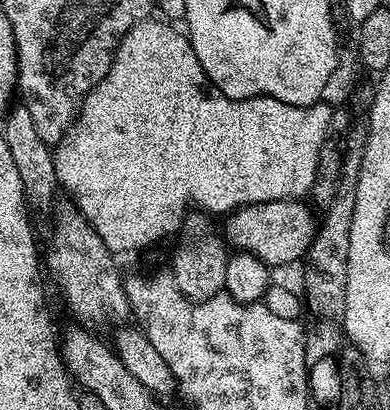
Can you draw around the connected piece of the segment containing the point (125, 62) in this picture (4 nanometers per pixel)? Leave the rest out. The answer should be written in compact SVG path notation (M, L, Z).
M149 18L147 20L143 20L142 22L138 22L130 29L130 31L126 33L126 35L122 38L122 42L118 46L116 57L110 66L110 70L106 74L106 78L102 78L102 82L98 82L98 86L91 88L87 96L84 97L84 102L80 106L76 123L68 129L66 135L64 135L64 139L60 141L54 152L54 159L56 161L56 178L59 187L63 189L63 191L65 188L65 190L72 195L71 203L75 205L75 207L79 208L80 213L88 219L90 226L92 226L98 234L98 238L102 238L102 242L104 242L109 250L114 254L121 254L120 252L132 252L135 250L135 248L144 248L147 246L147 244L152 244L155 242L155 240L160 240L163 238L163 236L170 235L171 232L177 231L179 233L184 222L184 217L189 209L191 209L188 208L191 206L191 204L196 207L193 209L199 210L204 214L213 214L212 212L224 212L223 214L231 214L235 212L237 208L244 207L245 204L261 204L262 202L270 202L272 200L270 198L270 190L274 186L274 177L276 176L276 168L274 167L276 160L274 159L274 154L272 153L271 144L271 120L272 115L274 114L274 105L247 104L245 100L232 100L229 96L224 96L216 88L211 87L208 82L208 75L204 73L202 66L198 62L198 58L194 54L192 43L188 41L187 35L185 35L181 29L179 32L179 30L176 28L179 27L173 26L171 23L165 22L163 19Z

